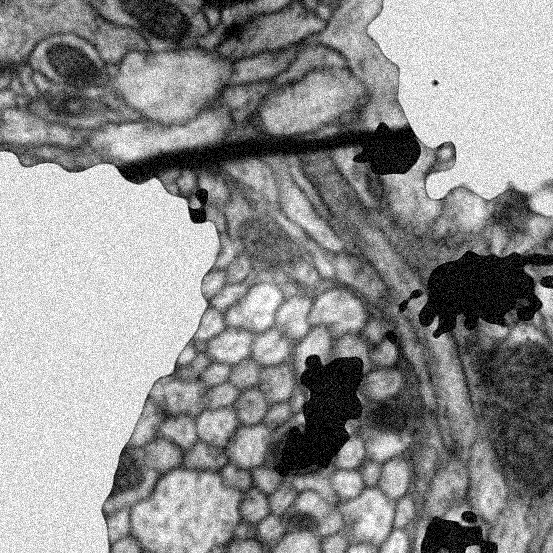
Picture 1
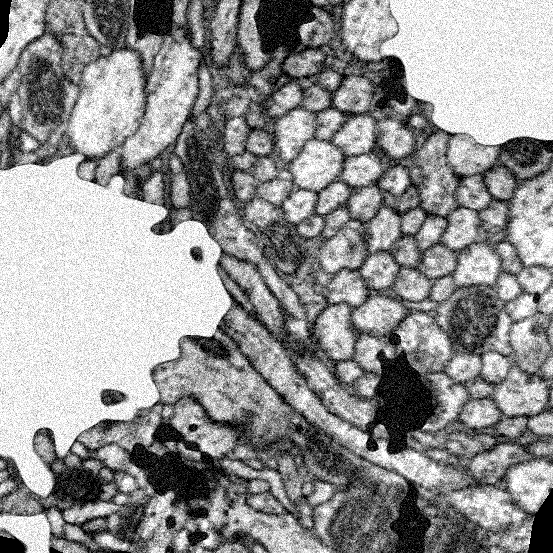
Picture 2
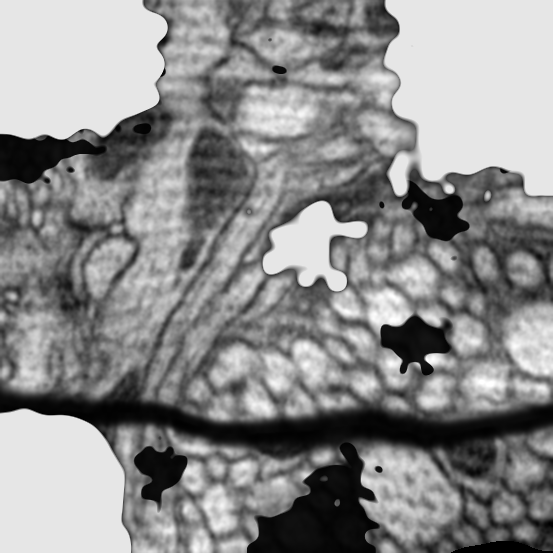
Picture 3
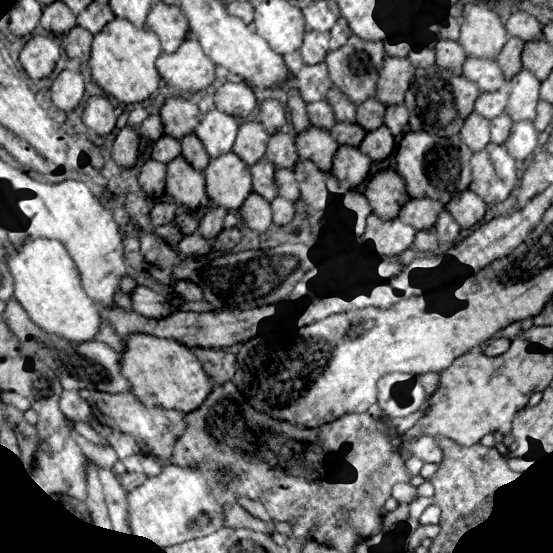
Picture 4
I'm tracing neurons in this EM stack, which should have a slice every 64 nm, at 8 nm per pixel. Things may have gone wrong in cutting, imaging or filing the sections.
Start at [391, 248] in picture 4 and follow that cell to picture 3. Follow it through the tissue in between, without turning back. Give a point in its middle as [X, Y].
[228, 367]

